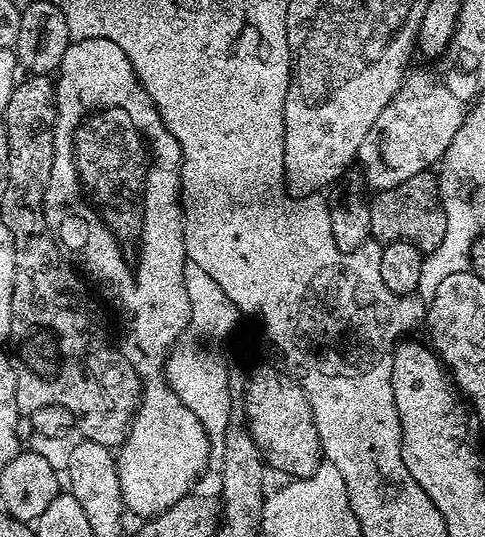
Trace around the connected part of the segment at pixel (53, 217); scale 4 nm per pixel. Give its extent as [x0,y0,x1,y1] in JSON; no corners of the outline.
[45,39,211,517]

